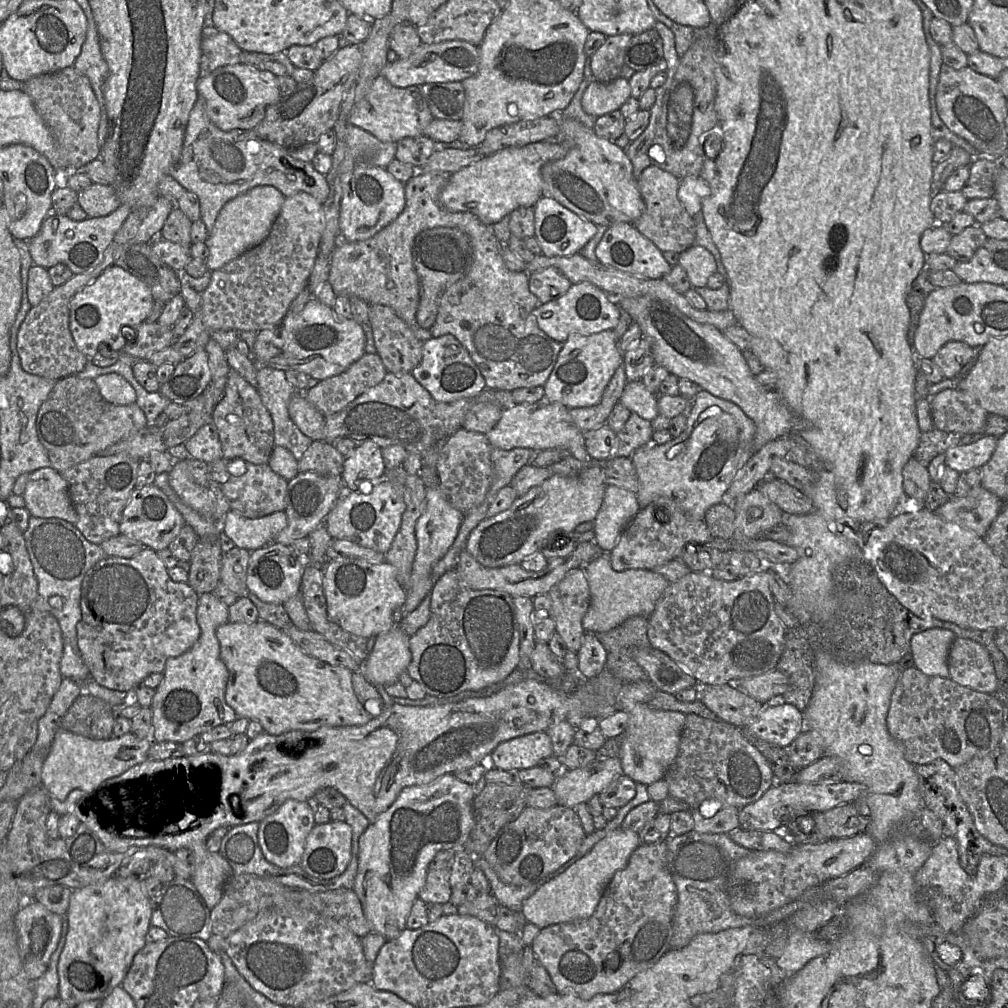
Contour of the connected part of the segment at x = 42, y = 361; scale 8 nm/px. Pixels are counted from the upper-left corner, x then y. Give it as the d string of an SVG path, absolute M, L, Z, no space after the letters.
M111 242L98 266L90 272L76 274L66 283L54 287L37 306L31 307L17 335L17 352L22 369L35 376L61 380L81 372L89 359L77 348L69 328L71 298L81 289L94 282L108 267L114 265L117 248L125 242Z

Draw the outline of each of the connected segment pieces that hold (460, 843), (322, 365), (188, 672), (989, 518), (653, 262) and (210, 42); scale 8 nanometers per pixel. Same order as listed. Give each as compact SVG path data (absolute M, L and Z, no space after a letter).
M444 774L428 784L405 787L392 805L370 822L359 840L358 869L353 889L372 932L384 936L387 941L399 937L406 929L408 914L419 898L435 855L446 849L466 849L475 825L473 799L476 792L477 786L462 782L453 774Z
M311 297L299 313L288 311L278 324L257 332L253 362L258 370L298 370L320 381L341 374L360 359L366 353L365 344L365 333L356 320L338 315L316 297Z
M212 592L203 593L198 598L196 620L200 636L188 651L167 659L163 680L152 700L150 738L153 742L183 743L218 725L231 723L238 717L225 700L228 670L221 660L220 645L215 634L219 626L228 622L228 606Z
M979 485L972 487L964 497L950 496L949 500L933 513L984 538L1004 503Z
M625 222L616 223L605 231L595 249L595 254L601 264L642 278L663 278L674 267L651 240L642 235L633 224Z
M204 26L201 35L200 78L213 71L240 62L242 50L225 32L215 26Z

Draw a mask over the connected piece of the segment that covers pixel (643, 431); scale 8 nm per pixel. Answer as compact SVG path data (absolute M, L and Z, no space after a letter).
M631 412L629 419L617 433L620 445L616 457L631 457L633 452L647 444L652 439L651 421L640 417L637 413Z

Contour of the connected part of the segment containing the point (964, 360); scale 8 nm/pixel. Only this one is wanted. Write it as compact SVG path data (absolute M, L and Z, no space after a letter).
M949 341L945 343L934 355L933 362L940 368L944 378L954 378L961 369L973 358L973 348L965 342Z

